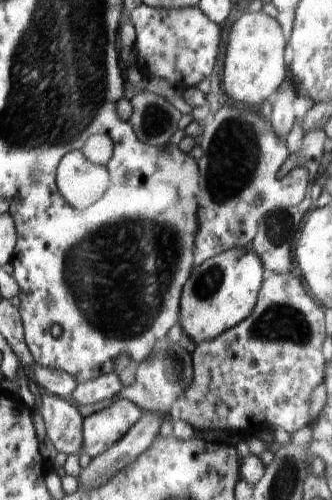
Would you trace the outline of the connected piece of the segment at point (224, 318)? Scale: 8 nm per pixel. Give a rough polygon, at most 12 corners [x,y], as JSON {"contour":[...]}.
{"contour":[[246,247],[194,267],[179,324],[195,344],[250,317],[265,272]]}

